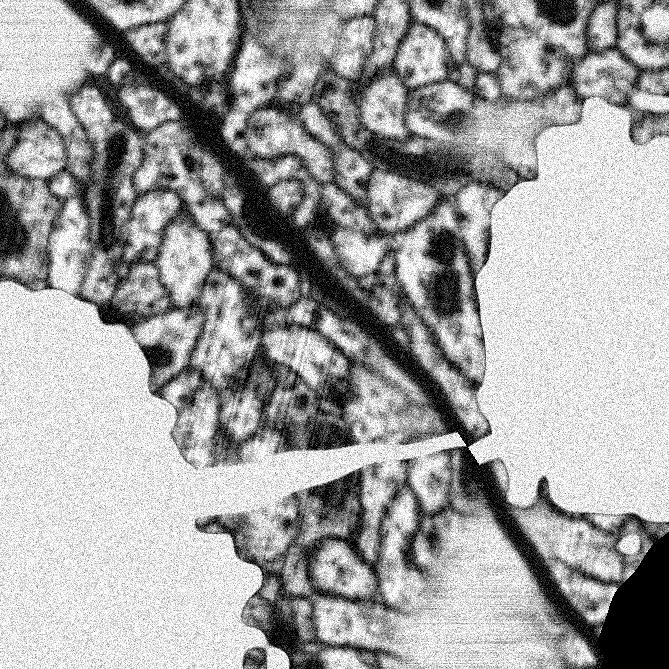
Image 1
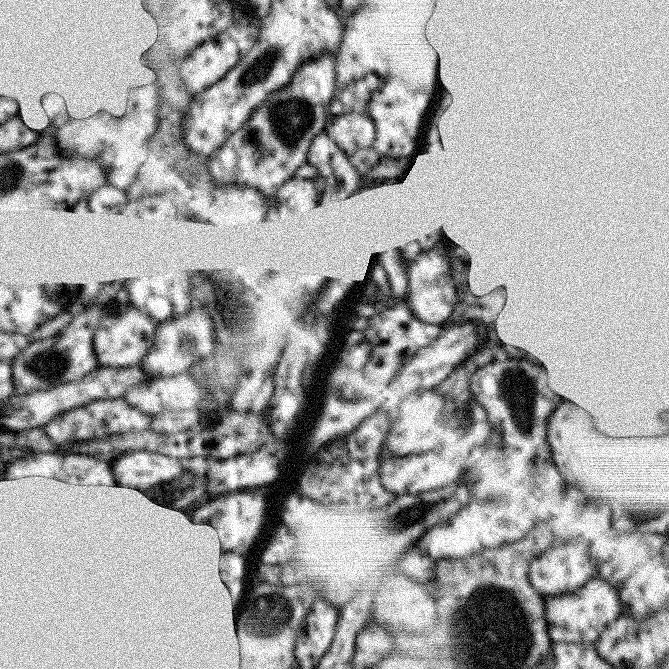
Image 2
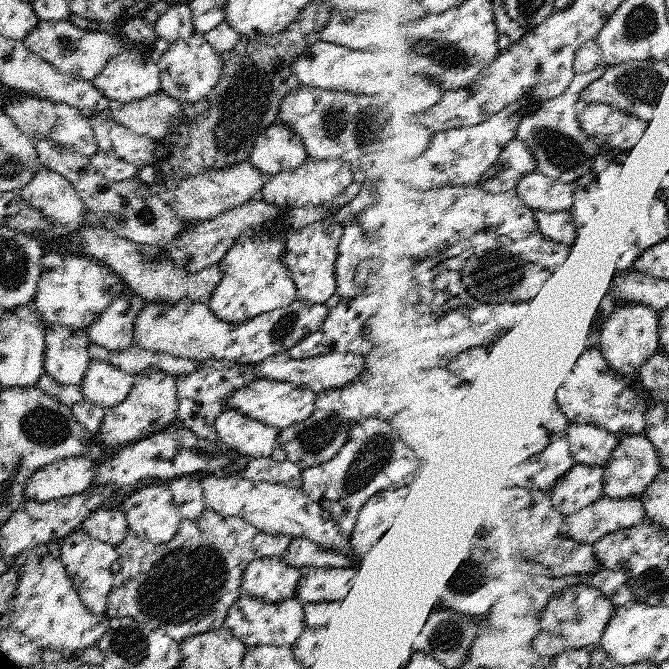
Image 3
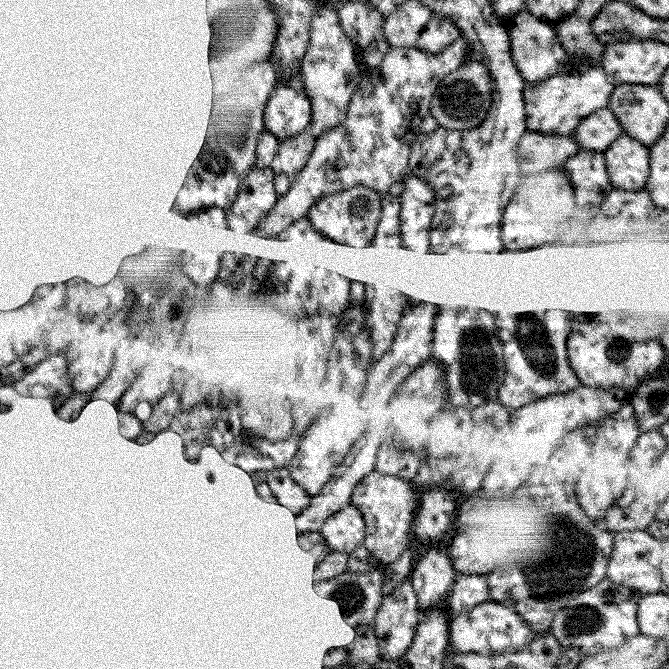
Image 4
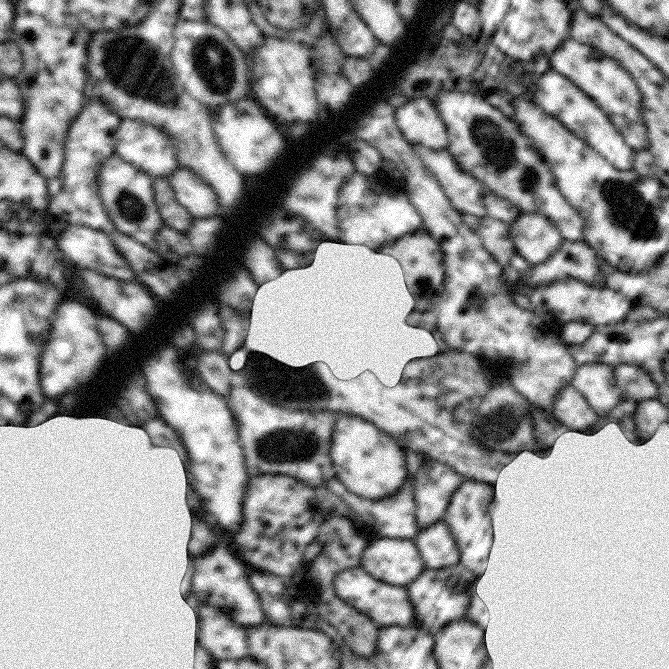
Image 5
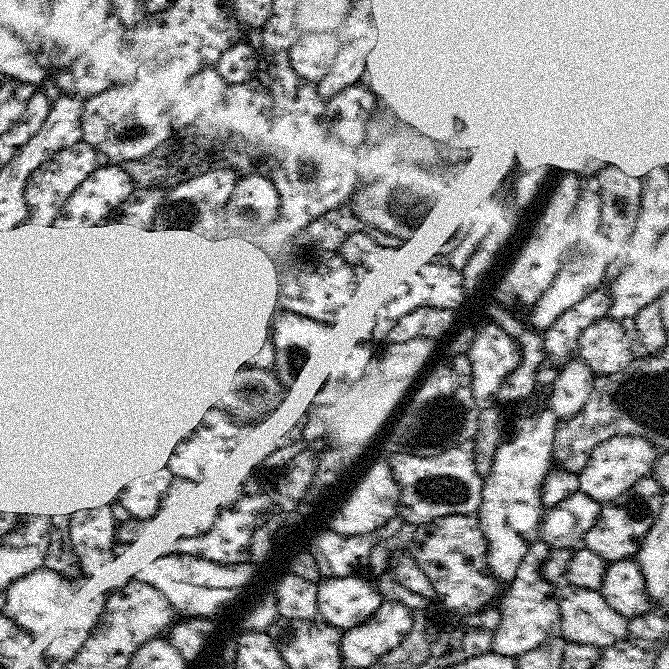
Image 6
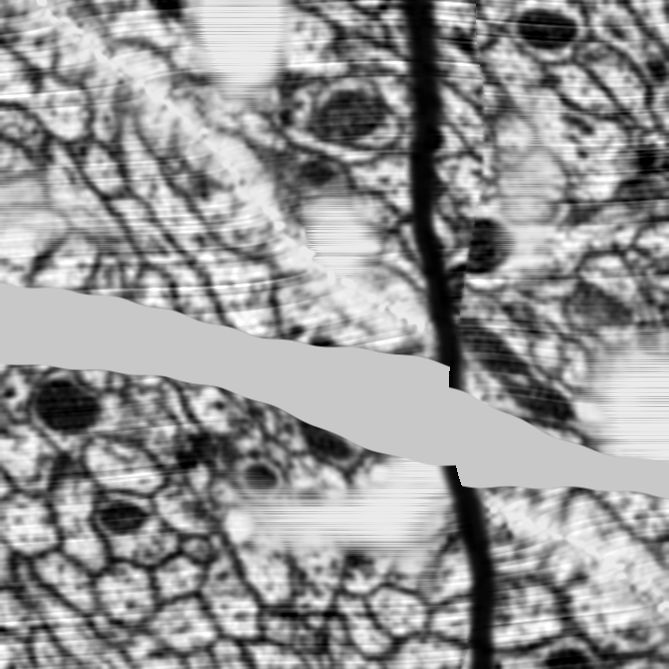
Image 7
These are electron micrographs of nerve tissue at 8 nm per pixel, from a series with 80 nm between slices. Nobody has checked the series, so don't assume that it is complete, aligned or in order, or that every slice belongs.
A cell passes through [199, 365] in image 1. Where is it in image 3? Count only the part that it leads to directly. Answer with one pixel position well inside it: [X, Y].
[319, 373]

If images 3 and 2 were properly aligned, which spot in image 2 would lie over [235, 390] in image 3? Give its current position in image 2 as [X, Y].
[368, 456]

